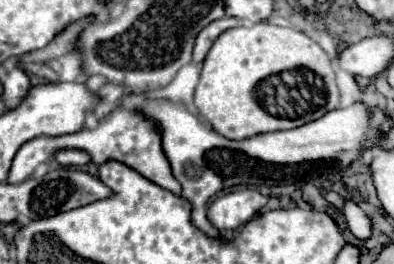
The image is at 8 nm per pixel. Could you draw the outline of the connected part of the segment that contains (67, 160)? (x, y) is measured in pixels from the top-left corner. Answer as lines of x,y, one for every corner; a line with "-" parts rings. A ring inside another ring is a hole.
58,151
54,157
64,167
80,167
90,163
90,155
86,151

